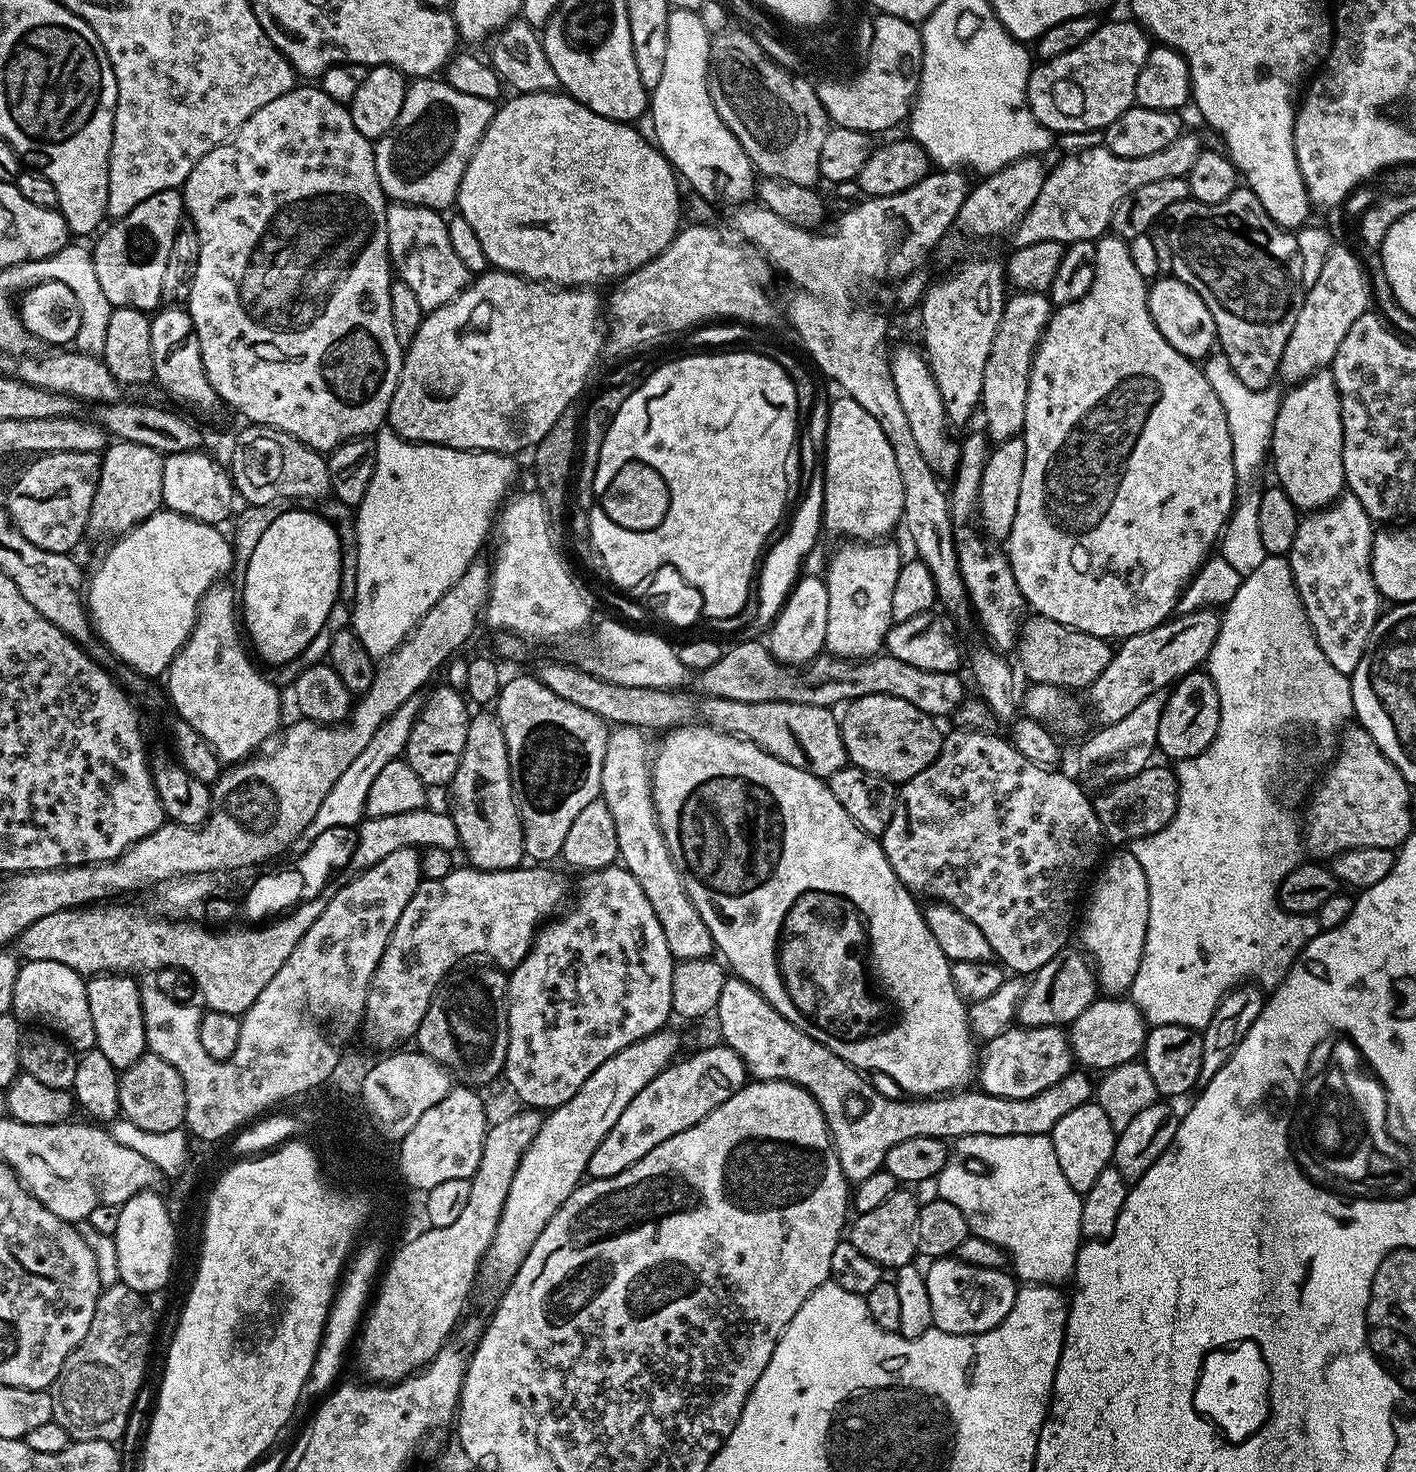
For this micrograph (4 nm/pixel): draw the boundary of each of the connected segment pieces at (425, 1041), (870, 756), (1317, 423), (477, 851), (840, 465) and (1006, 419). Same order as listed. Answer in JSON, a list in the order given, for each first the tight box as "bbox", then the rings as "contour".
[{"bbox":[414,963,508,1086],"contour":[[[491,963],[481,964],[481,968],[445,976],[414,1037],[419,1051],[447,1068],[464,1086],[481,1086],[499,1077],[508,1049],[508,976]]]},{"bbox":[838,694,942,786],"contour":[[[890,694],[860,696],[856,700],[847,701],[843,705],[842,711],[838,716],[840,733],[853,768],[873,772],[900,786],[905,780],[912,780],[914,774],[922,774],[922,770],[926,770],[926,766],[930,766],[930,762],[934,762],[938,758],[942,739],[942,731],[940,732],[939,726],[936,725],[939,723],[922,710],[918,710],[918,706],[910,706],[910,702],[906,702],[906,698],[894,698]]]},{"bbox":[1271,370,1345,510],"contour":[[[1321,370],[1283,393],[1272,431],[1271,463],[1276,463],[1279,487],[1300,510],[1326,508],[1345,491],[1342,466],[1340,395],[1331,371]]]},{"bbox":[450,710,525,872],"contour":[[[480,710],[471,717],[465,749],[457,773],[450,785],[450,815],[458,830],[459,847],[468,855],[467,863],[484,872],[510,870],[525,863],[524,831],[516,796],[512,793],[512,775],[506,750],[504,727],[492,710]]]},{"bbox":[822,394,904,542],"contour":[[[847,394],[841,395],[839,397],[841,400],[832,400],[831,403],[828,405],[828,432],[825,434],[824,442],[822,445],[822,469],[824,474],[824,508],[823,508],[823,531],[833,532],[836,536],[844,536],[840,538],[847,538],[849,541],[852,542],[876,542],[879,541],[881,538],[887,537],[884,536],[887,532],[892,532],[895,528],[898,528],[898,525],[901,523],[903,514],[904,514],[904,495],[902,494],[902,477],[898,475],[898,465],[894,462],[894,450],[890,450],[890,442],[886,442],[886,434],[882,434],[882,426],[878,426],[878,422],[874,418],[870,418],[870,414],[866,414],[866,410],[862,410],[862,406],[858,406],[858,402],[854,402],[850,399]]]},{"bbox":[979,291,1054,442],"contour":[[[1017,291],[1012,295],[1005,299],[1002,318],[994,334],[994,346],[990,346],[990,358],[986,358],[986,370],[982,374],[979,403],[982,412],[984,408],[982,428],[992,442],[1011,440],[1024,431],[1026,390],[1030,386],[1032,359],[1054,311],[1052,301],[1045,293]]]}]

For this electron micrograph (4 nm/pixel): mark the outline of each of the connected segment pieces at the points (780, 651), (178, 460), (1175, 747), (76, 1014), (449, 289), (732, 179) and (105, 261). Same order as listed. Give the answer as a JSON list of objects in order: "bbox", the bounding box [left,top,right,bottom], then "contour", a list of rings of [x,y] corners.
[{"bbox":[766,575,828,666],"contour":[[[801,575],[776,619],[770,625],[766,636],[768,651],[782,664],[803,666],[809,664],[814,657],[825,651],[826,642],[826,610],[828,609],[828,586],[819,575]]]},{"bbox":[162,450,234,525],"contour":[[[204,450],[164,456],[162,466],[163,507],[170,512],[189,516],[203,524],[223,525],[223,520],[233,515],[234,485],[229,469],[211,460]]]},{"bbox":[1156,671,1220,762],"contour":[[[1207,671],[1187,672],[1168,692],[1168,701],[1162,710],[1162,722],[1158,722],[1156,747],[1161,753],[1165,752],[1172,762],[1194,758],[1208,749],[1210,742],[1214,742],[1214,734],[1218,734],[1219,725],[1220,703],[1214,682]]]},{"bbox":[12,960,96,1053],"contour":[[[29,960],[21,963],[18,982],[14,982],[12,1012],[21,1022],[33,1020],[33,1025],[55,1030],[77,1053],[89,1052],[96,1047],[94,1018],[90,1018],[85,977],[70,966],[62,966],[62,962]]]},{"bbox":[386,202,470,314],"contour":[[[395,202],[388,204],[388,213],[386,214],[386,234],[388,235],[388,258],[394,269],[395,275],[410,286],[410,290],[418,298],[418,306],[422,306],[425,314],[438,310],[443,304],[449,304],[457,294],[463,292],[470,283],[470,273],[466,270],[466,266],[462,266],[462,261],[458,259],[458,254],[454,254],[454,246],[450,246],[450,234],[448,233],[448,220],[445,219],[437,209],[420,208],[416,204],[397,204]]]},{"bbox":[650,8,758,206],"contour":[[[672,8],[668,14],[666,66],[658,86],[650,92],[654,143],[673,168],[704,200],[739,206],[753,199],[758,173],[738,138],[722,122],[708,89],[708,51],[712,45],[699,11]]]},{"bbox":[91,188,184,314],"contour":[[[171,188],[146,198],[146,202],[138,202],[130,214],[119,217],[112,225],[109,223],[99,233],[100,241],[91,249],[94,270],[113,308],[133,308],[152,314],[161,307],[164,295],[162,278],[166,274],[170,246],[174,246],[174,234],[184,215],[184,197],[177,189]]]}]

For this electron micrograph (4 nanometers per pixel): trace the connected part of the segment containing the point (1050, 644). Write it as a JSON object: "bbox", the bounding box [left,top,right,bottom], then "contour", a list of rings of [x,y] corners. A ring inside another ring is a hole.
{"bbox":[1018,615,1114,690],"contour":[[[1029,615],[1018,628],[1020,668],[1033,684],[1053,684],[1069,690],[1086,690],[1110,666],[1114,648],[1105,637],[1080,632],[1045,616]]]}

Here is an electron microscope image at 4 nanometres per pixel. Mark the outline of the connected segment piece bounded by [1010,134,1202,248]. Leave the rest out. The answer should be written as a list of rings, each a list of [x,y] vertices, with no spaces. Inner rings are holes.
[[[1181,134],[1166,150],[1158,150],[1158,154],[1150,154],[1150,158],[1118,158],[1118,154],[1110,154],[1110,150],[1103,146],[1087,148],[1081,152],[1069,151],[1069,156],[1057,166],[1049,171],[1044,177],[1042,191],[1038,198],[1034,198],[1034,206],[1025,214],[1024,219],[1016,225],[1011,233],[1010,239],[1016,248],[1022,246],[1034,246],[1034,242],[1058,242],[1062,245],[1073,244],[1079,240],[1097,241],[1101,236],[1109,231],[1112,215],[1122,202],[1122,198],[1131,196],[1133,192],[1146,186],[1146,182],[1158,182],[1162,178],[1171,176],[1187,177],[1190,166],[1194,166],[1194,158],[1202,150],[1202,144],[1196,136]]]

